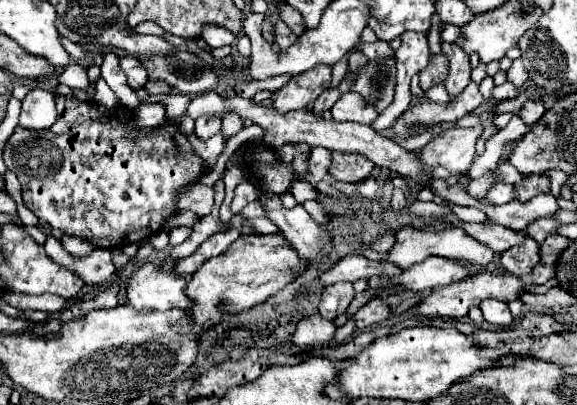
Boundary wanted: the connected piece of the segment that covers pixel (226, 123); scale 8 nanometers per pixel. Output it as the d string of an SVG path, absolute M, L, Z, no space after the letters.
M229 113L223 117L223 129L221 129L221 135L225 137L225 143L237 133L243 129L243 121L239 119L237 113Z

